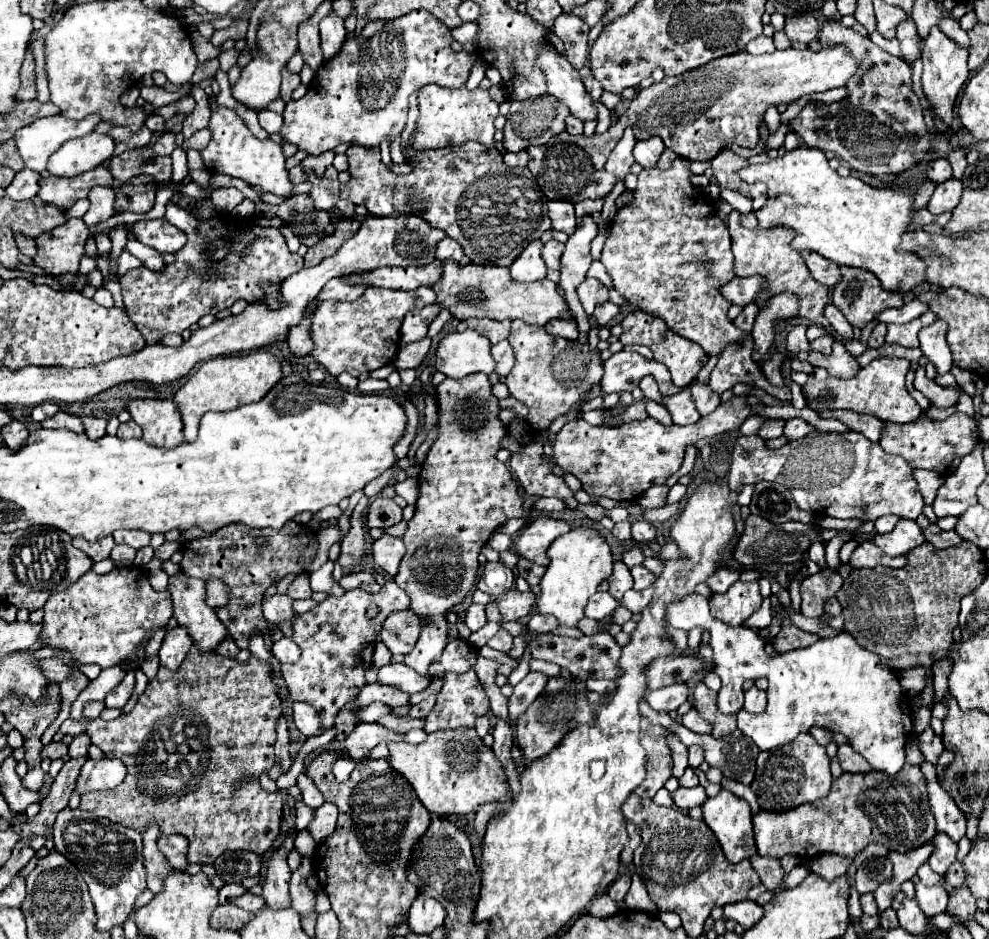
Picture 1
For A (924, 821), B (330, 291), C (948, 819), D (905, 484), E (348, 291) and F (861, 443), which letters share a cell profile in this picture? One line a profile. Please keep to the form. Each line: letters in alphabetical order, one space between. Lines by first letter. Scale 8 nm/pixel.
A
B E
C
D F

